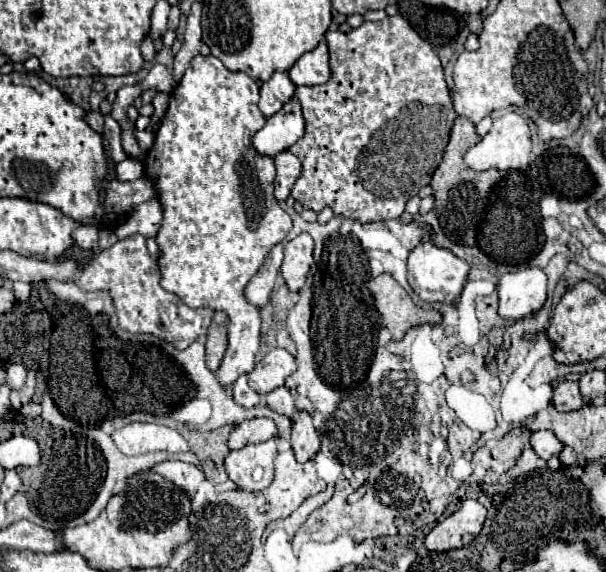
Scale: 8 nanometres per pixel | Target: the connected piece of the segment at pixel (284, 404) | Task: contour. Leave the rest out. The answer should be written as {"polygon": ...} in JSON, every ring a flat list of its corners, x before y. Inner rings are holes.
{"polygon":[[281,386,266,395,267,405,271,411,275,413,281,413,285,417,291,417,295,415,295,401,293,401,293,395,289,393,289,389,285,386]]}

